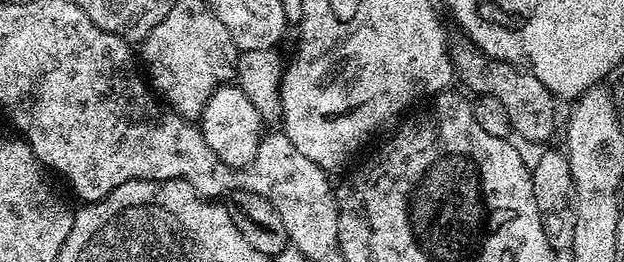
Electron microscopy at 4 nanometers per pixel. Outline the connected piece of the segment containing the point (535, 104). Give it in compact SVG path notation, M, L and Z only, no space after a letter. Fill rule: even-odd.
M462 39L459 45L451 44L450 58L454 64L457 80L463 81L471 89L471 94L496 95L496 99L500 99L500 103L504 103L504 108L508 110L508 119L512 119L515 133L519 133L528 141L539 143L546 143L546 140L553 135L556 98L553 93L548 91L548 87L544 87L544 83L540 83L540 79L536 79L536 75L532 75L525 68L511 65L508 61L498 61L495 57L480 52L469 39Z

